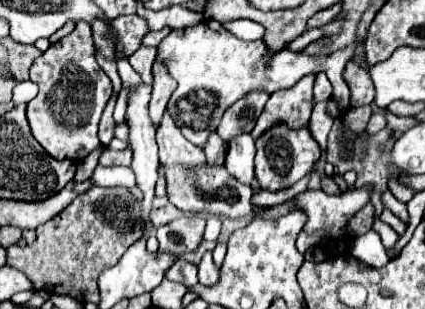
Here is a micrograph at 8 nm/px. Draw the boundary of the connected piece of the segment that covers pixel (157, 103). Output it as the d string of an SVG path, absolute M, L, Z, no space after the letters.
M155 63L153 65L153 95L149 101L149 117L155 129L157 129L157 123L161 121L161 115L165 113L167 101L173 91L175 91L175 83L169 77L167 69L161 63Z

